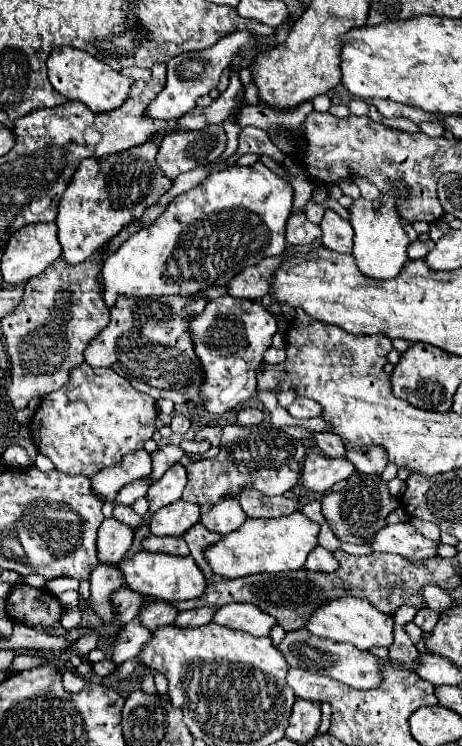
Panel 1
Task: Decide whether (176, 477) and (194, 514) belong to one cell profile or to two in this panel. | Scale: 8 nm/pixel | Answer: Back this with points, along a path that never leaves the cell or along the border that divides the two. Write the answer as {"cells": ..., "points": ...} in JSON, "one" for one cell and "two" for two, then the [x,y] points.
{"cells":"two","points":[[148,521],[153,517],[153,514],[162,509],[162,507],[167,507],[168,505],[171,505],[172,503],[176,503],[176,501],[181,500]]}

